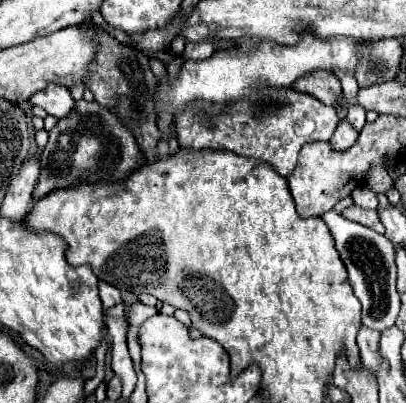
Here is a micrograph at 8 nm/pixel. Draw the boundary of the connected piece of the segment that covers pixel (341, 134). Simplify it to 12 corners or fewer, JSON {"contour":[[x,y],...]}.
{"contour":[[341,119],[329,139],[333,151],[347,151],[359,133]]}

